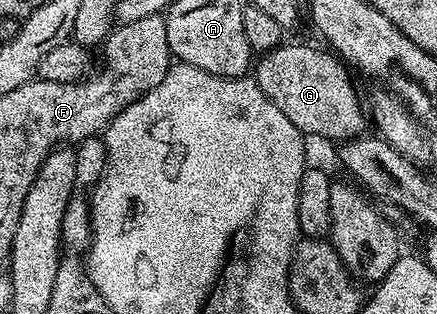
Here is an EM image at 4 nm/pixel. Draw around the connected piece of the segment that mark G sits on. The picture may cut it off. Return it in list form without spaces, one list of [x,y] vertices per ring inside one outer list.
[[[280,43],[275,49],[262,54],[254,62],[253,76],[255,82],[265,91],[265,95],[273,103],[273,107],[281,107],[281,115],[293,123],[303,134],[315,137],[324,137],[327,141],[342,143],[352,137],[360,136],[363,129],[369,125],[369,117],[359,106],[359,101],[355,98],[355,89],[351,86],[351,81],[347,78],[348,66],[334,52],[326,48],[314,49],[311,45],[287,45]]]

